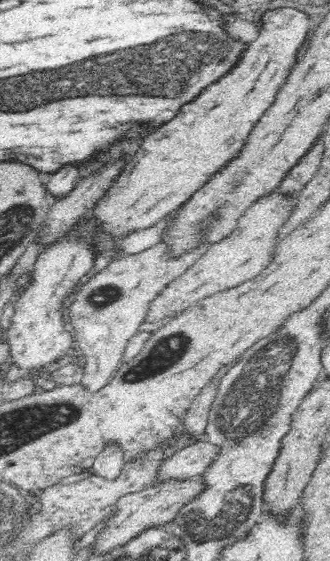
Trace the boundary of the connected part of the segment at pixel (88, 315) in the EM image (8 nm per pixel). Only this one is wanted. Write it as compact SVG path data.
M159 243L153 249L141 251L137 255L114 259L85 283L77 285L75 293L68 297L69 305L65 305L65 309L69 325L75 331L74 341L82 349L82 357L85 358L84 374L80 381L85 388L97 391L107 385L113 369L121 363L129 339L137 333L147 305L169 281L193 265L193 261L197 261L203 251L205 247L199 247L193 253L181 255L181 259L167 259L165 245Z

